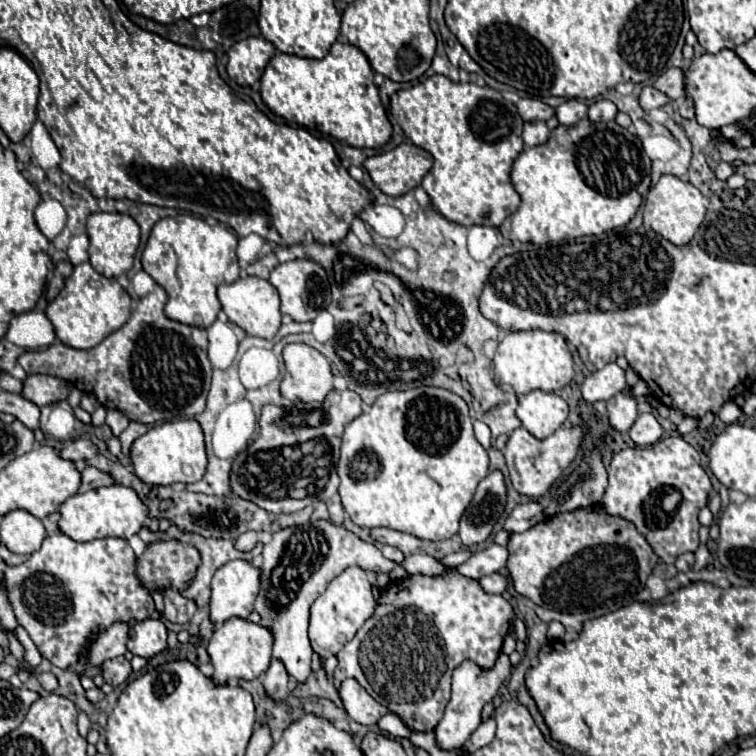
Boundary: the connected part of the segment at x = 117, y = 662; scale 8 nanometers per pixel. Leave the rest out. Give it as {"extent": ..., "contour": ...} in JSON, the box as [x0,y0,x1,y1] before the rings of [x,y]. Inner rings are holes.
{"extent":[99,656,131,686],"contour":[[[119,656],[119,658],[105,660],[105,662],[99,666],[99,670],[101,670],[101,676],[103,676],[103,680],[105,680],[107,684],[119,686],[119,684],[123,684],[123,682],[129,678],[129,674],[131,674],[131,664],[129,664],[129,660],[125,660],[123,656]]]}

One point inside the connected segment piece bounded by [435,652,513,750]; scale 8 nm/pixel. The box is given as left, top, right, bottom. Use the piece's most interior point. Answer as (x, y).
(471, 688)

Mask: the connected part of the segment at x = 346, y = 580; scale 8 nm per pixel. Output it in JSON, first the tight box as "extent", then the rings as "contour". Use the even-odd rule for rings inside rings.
{"extent":[309,566,375,660],"contour":[[[351,566],[343,574],[339,574],[327,590],[315,598],[311,606],[311,620],[309,620],[309,640],[313,650],[325,660],[329,656],[335,656],[363,626],[363,622],[375,612],[375,598],[371,592],[371,582],[365,570],[359,566]]]}

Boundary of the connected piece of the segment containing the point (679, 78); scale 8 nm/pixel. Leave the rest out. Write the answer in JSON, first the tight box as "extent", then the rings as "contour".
{"extent":[653,68,685,100],"contour":[[[669,68],[662,72],[653,84],[657,90],[665,92],[671,100],[685,98],[685,74],[681,68]]]}

